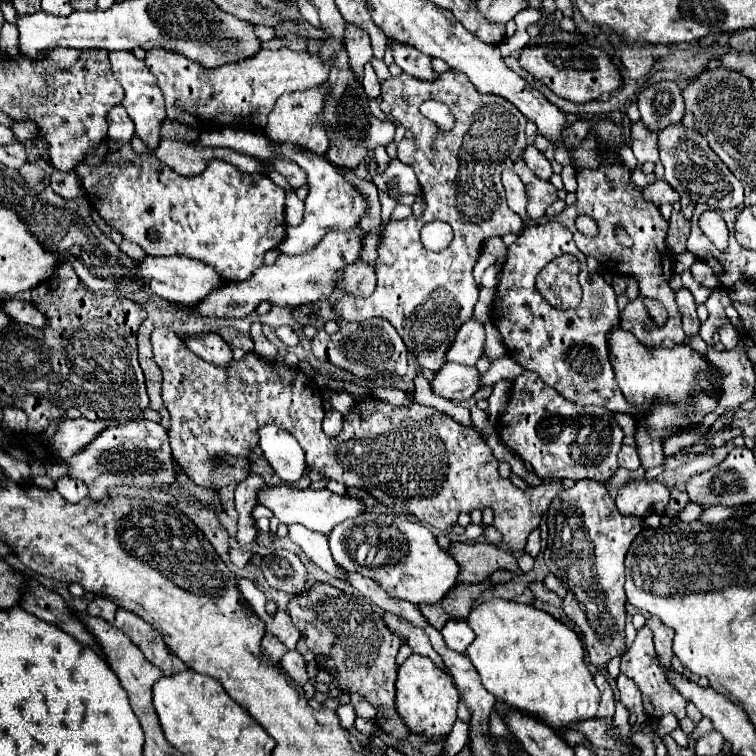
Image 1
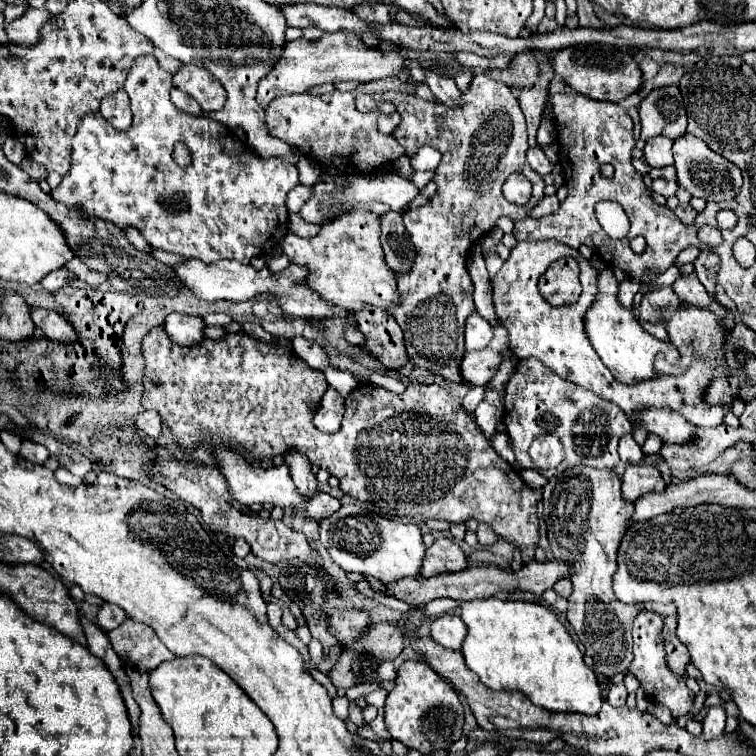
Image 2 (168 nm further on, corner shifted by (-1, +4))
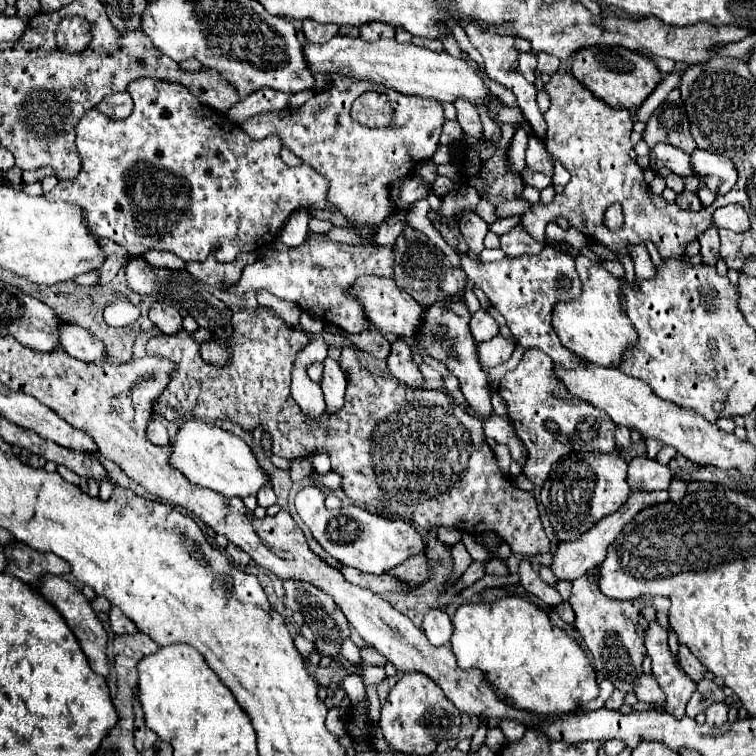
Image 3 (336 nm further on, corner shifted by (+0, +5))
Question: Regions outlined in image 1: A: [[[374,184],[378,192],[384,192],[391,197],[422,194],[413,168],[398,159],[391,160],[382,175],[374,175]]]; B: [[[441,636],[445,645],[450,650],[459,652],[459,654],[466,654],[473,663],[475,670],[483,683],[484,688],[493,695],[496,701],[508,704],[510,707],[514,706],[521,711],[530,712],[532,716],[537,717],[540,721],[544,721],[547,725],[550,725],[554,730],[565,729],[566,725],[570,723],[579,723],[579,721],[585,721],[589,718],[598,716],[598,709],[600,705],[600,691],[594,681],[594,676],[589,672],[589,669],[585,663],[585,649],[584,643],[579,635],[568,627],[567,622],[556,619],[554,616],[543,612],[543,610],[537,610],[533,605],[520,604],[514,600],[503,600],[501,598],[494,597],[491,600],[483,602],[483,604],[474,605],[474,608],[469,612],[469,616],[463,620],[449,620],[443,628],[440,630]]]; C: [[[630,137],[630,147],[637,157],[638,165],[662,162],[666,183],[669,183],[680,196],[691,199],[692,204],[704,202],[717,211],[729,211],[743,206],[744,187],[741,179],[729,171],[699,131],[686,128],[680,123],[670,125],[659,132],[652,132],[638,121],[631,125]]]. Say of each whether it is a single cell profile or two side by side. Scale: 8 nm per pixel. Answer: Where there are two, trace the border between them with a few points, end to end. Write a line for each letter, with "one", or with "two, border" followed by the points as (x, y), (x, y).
A: one
B: two, border (465, 619), (464, 621), (474, 634), (466, 647), (466, 653)
C: two, border (658, 132), (657, 151), (660, 160)

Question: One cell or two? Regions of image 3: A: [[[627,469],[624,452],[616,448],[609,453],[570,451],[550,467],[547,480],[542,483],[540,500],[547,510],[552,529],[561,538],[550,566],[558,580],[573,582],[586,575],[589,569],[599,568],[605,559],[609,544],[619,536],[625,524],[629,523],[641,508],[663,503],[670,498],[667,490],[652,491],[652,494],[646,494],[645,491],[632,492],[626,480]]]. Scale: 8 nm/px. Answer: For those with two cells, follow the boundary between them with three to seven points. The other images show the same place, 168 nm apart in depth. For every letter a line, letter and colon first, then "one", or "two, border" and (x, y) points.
A: two, border (632, 492), (617, 510), (598, 519), (573, 540), (563, 540), (561, 542)

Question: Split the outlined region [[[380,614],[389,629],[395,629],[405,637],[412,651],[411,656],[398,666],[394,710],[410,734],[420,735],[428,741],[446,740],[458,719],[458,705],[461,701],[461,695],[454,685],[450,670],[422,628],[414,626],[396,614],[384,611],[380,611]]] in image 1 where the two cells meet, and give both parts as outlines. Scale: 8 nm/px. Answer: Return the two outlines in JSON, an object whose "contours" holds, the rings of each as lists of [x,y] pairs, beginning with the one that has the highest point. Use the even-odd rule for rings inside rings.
{"contours":[[[[380,611],[380,614],[389,629],[395,629],[405,637],[405,641],[411,648],[412,653],[426,656],[432,660],[440,670],[452,677],[450,670],[448,670],[447,665],[445,665],[445,661],[443,661],[440,654],[435,651],[426,632],[424,632],[422,628],[414,626],[413,623],[409,623],[407,620],[396,616],[396,614],[390,614],[384,611]]],[[[412,653],[398,666],[395,681],[394,710],[407,726],[410,734],[420,735],[428,741],[446,740],[458,719],[461,695],[452,677],[445,674],[426,656]]]]}

